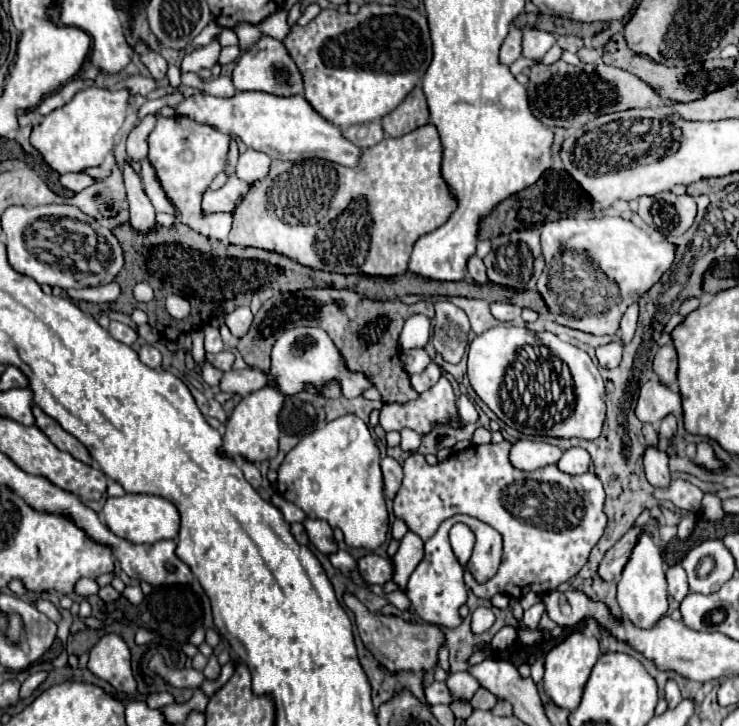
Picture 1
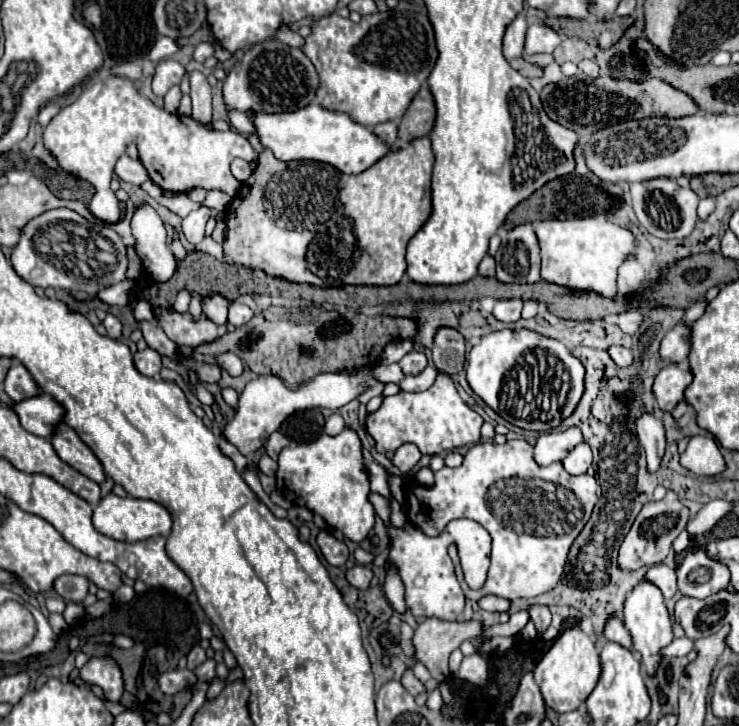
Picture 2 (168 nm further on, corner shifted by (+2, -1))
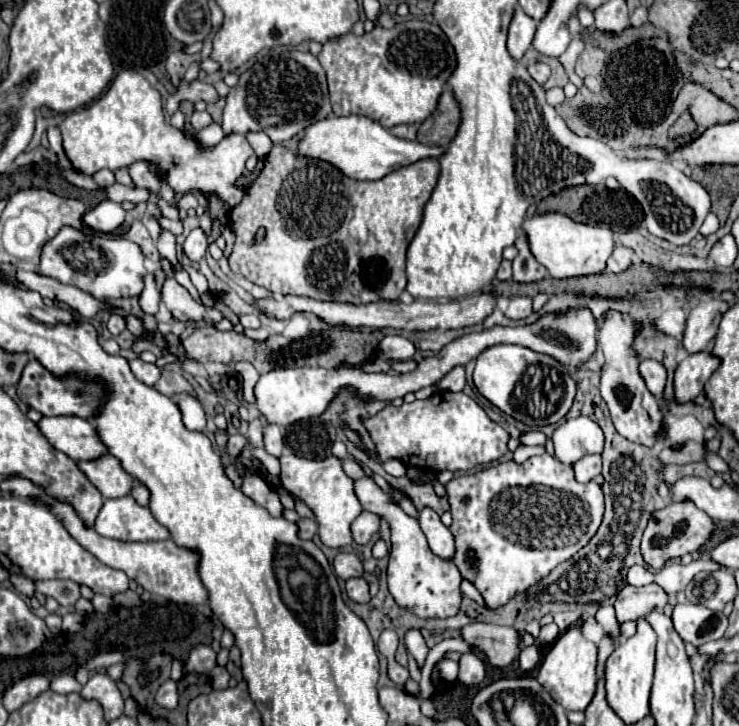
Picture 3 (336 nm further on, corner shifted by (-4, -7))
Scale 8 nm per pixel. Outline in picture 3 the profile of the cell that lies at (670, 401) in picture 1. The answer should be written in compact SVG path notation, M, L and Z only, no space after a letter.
M696 352L688 354L674 374L674 390L678 402L694 400L708 382L710 374L720 366L720 358L716 358L712 352Z

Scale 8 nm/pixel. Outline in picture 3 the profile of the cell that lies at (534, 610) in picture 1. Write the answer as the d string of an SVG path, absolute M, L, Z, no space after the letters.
M534 644L534 646L530 646L530 648L524 648L522 652L520 652L520 668L526 672L526 670L532 670L536 664L538 664L538 660L540 660L540 644Z

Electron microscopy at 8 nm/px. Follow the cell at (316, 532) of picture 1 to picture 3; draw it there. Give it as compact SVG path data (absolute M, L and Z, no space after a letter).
M340 552L334 560L334 570L342 580L350 580L350 578L362 578L364 568L362 562L356 554L352 552Z

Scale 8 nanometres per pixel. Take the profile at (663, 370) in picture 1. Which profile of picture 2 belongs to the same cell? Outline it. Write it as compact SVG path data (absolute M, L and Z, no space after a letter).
M676 324L660 344L660 358L666 364L682 364L690 352L690 328L684 324Z

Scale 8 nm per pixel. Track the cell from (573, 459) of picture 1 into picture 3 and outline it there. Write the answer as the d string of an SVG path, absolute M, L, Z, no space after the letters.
M588 454L584 458L580 458L576 464L574 464L574 474L576 474L576 480L578 482L590 482L594 480L596 476L600 476L602 472L602 458L600 454Z

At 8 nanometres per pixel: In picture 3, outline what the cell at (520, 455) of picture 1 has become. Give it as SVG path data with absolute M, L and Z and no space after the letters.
M588 416L564 420L552 434L556 458L566 464L574 464L586 454L602 454L604 432Z

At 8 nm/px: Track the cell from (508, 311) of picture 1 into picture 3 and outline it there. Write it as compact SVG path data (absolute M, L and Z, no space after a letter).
M514 296L510 298L510 306L506 310L506 316L512 320L524 320L532 314L532 298L530 296Z

